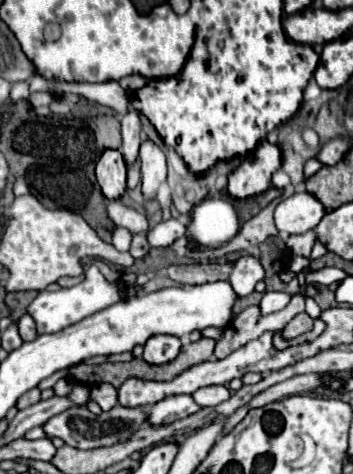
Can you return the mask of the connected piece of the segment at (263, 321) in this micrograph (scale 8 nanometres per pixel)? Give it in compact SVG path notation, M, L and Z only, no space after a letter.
M300 292L298 294L292 294L290 302L282 310L272 312L268 316L262 316L258 306L246 308L244 312L240 312L226 326L222 338L216 342L214 356L216 358L226 358L234 350L238 350L240 346L244 346L250 340L256 340L258 336L262 336L268 330L280 332L298 312L304 312L304 296Z

